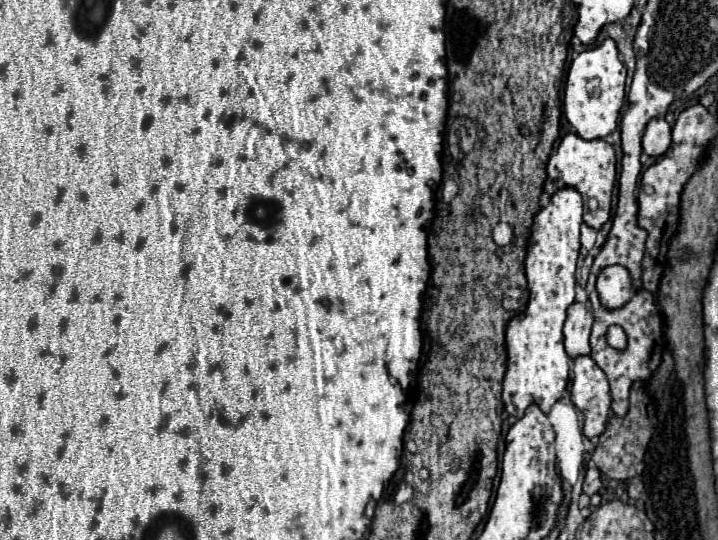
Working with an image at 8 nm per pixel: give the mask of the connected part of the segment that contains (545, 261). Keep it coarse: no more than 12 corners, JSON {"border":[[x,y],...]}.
{"border":[[583,198],[533,218],[529,302],[505,332],[503,404],[547,414],[567,388]]}

